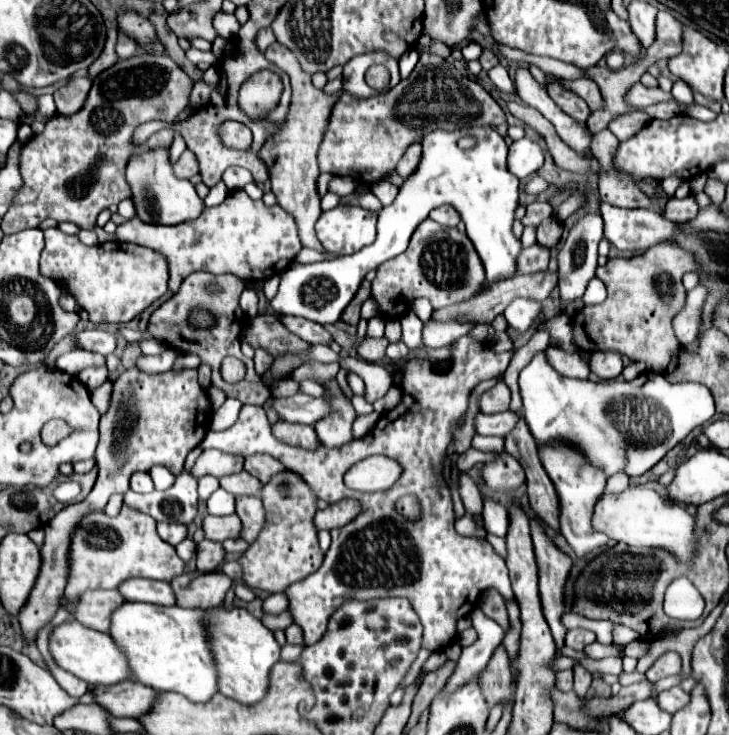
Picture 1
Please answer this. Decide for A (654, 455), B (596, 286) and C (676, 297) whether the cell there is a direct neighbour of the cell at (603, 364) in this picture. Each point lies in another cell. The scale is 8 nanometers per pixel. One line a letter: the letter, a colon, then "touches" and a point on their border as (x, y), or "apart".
A: touches (610, 378)
B: apart
C: touches (608, 349)

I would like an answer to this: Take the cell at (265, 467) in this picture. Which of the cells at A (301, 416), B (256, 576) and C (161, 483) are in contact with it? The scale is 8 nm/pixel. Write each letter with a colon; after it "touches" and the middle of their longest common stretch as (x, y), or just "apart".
A: apart
B: touches (273, 475)
C: apart

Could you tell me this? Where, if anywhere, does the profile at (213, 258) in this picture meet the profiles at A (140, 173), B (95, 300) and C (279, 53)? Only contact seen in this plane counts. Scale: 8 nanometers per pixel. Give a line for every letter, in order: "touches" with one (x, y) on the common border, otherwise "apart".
A: touches (168, 225)
B: touches (154, 250)
C: touches (296, 222)

